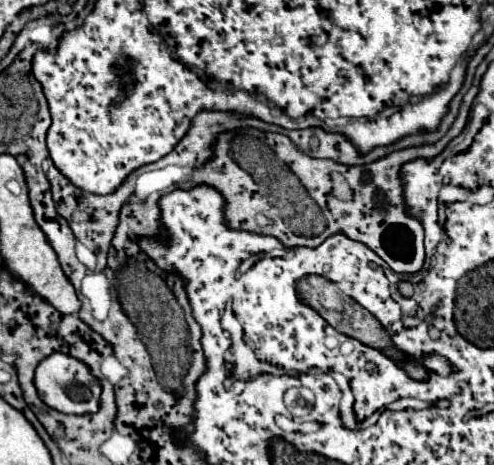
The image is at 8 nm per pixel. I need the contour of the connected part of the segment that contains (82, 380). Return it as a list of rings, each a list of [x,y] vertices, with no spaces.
[[[53,353],[39,363],[39,367],[35,371],[35,387],[41,395],[41,401],[61,413],[87,415],[87,413],[99,411],[99,403],[101,403],[99,401],[99,397],[101,397],[99,379],[91,375],[91,369],[83,361],[79,361],[67,353]]]

